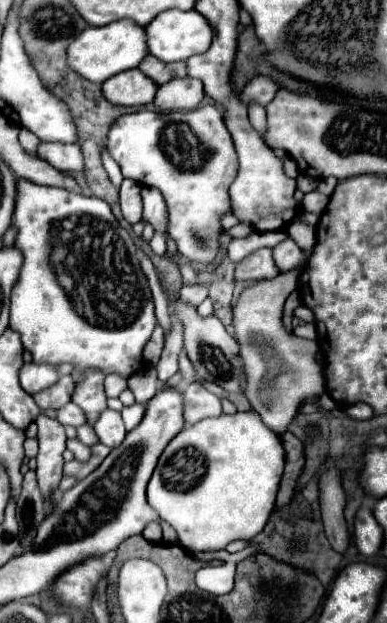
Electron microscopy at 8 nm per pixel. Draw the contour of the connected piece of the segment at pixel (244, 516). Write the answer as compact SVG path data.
M256 412L204 418L194 426L186 426L166 446L148 482L148 502L158 512L158 516L176 530L178 540L186 550L222 550L234 540L250 540L262 532L274 508L282 472L284 448L280 436L272 432Z

